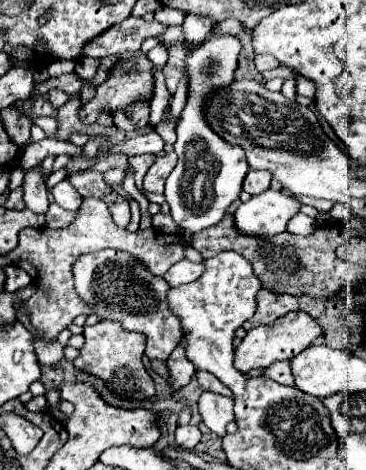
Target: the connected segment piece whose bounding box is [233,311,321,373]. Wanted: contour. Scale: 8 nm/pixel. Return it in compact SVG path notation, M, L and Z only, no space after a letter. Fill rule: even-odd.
M301 311L287 313L269 325L259 325L259 327L249 329L241 345L235 349L233 365L241 373L247 373L251 369L265 369L277 361L293 359L303 349L307 349L315 337L321 337L321 327L315 323L315 319L311 319L311 315L305 315Z

